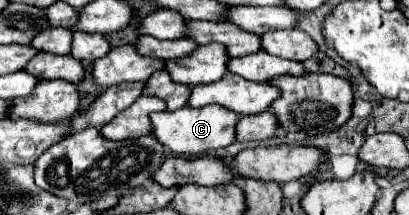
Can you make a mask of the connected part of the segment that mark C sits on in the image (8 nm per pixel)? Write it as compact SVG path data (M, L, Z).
M184 106L176 112L152 112L150 120L154 124L154 136L174 154L184 154L184 156L196 156L196 154L206 154L216 148L226 148L236 140L236 122L240 120L240 114L224 108L224 106L202 106L202 108L190 108Z

